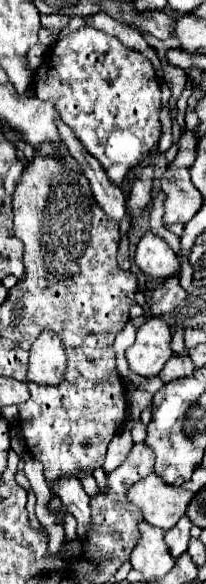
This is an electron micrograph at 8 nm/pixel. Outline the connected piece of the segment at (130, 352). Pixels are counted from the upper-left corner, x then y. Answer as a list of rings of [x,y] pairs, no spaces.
[[[160,316],[142,324],[136,332],[136,342],[126,350],[130,370],[140,376],[158,376],[170,356],[170,326]]]

